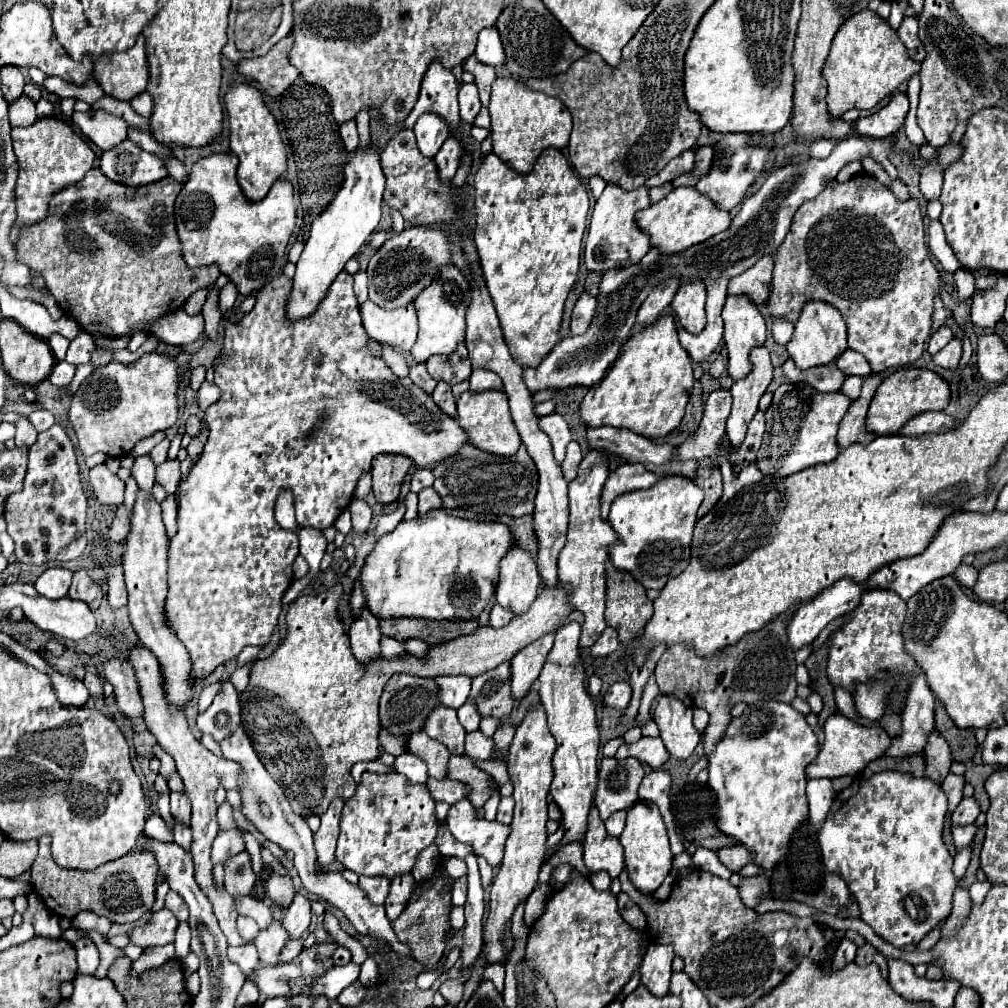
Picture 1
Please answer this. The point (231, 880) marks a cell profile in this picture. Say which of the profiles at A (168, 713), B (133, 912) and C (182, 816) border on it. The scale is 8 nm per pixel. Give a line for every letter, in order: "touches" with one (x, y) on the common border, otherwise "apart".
A: touches (228, 892)
B: apart
C: apart

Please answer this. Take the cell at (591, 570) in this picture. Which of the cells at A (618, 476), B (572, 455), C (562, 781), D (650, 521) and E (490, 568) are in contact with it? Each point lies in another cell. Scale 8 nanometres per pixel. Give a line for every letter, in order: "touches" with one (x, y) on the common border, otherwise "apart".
A: touches (600, 497)
B: touches (578, 470)
C: touches (580, 636)
D: touches (616, 533)
E: apart

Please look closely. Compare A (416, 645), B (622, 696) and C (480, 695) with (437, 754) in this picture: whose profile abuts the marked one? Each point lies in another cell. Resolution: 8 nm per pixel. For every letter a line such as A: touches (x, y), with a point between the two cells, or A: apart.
A: apart
B: apart
C: apart

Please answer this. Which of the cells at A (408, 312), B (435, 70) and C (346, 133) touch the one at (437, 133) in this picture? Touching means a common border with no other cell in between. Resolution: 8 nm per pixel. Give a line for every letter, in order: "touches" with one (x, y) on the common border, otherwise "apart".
A: apart
B: touches (437, 114)
C: apart

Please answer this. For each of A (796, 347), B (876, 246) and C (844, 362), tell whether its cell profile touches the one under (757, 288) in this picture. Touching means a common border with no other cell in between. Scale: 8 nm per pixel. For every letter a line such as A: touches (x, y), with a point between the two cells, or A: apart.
A: apart
B: touches (771, 278)
C: apart

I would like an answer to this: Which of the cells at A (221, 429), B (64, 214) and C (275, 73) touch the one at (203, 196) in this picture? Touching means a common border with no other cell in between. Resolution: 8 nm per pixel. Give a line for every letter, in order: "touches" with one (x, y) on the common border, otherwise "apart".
A: touches (269, 282)
B: touches (180, 240)
C: apart

